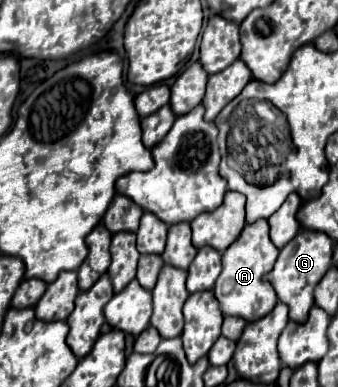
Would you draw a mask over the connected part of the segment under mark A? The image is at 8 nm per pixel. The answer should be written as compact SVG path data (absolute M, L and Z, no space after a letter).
M267 219L245 225L235 243L231 243L223 253L223 271L215 283L215 297L221 303L223 315L237 315L245 321L257 321L265 317L277 305L277 293L267 279L267 273L277 261L279 249L269 239Z

